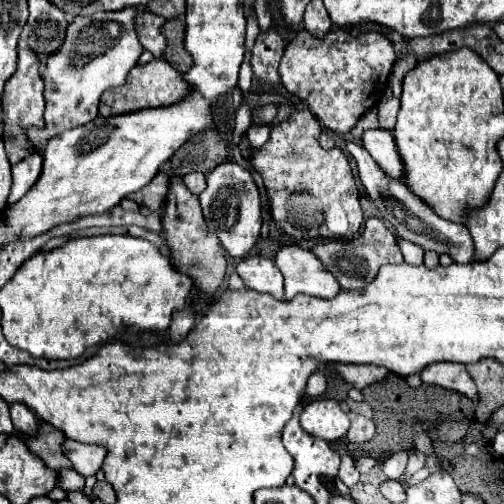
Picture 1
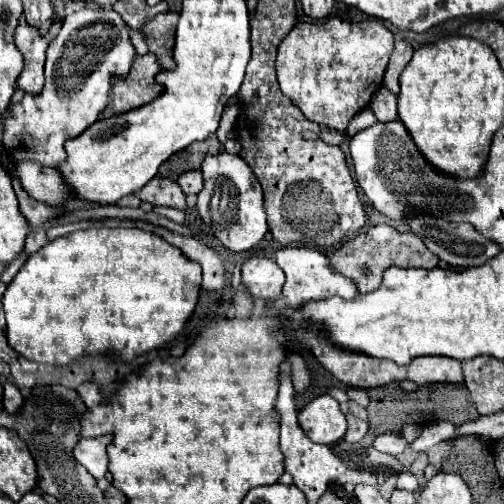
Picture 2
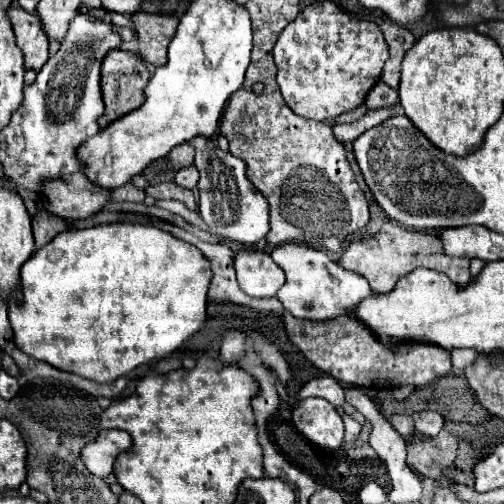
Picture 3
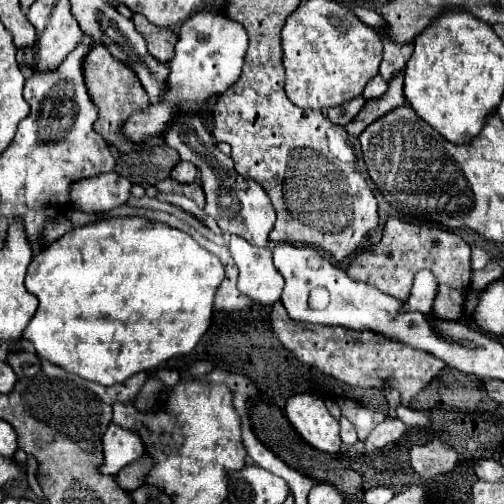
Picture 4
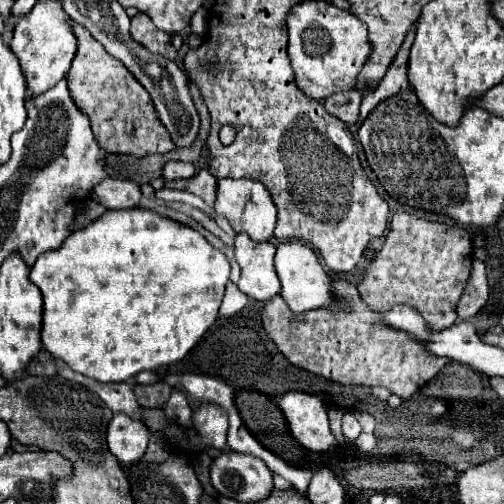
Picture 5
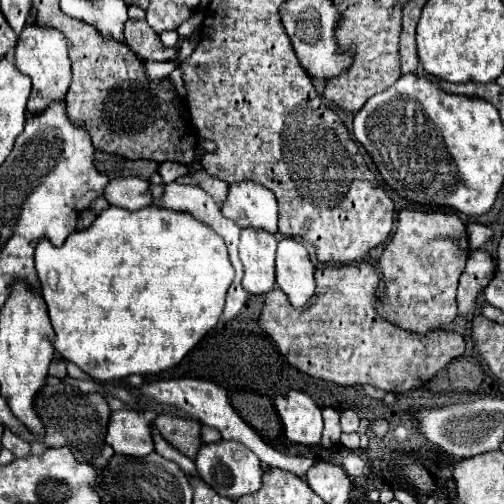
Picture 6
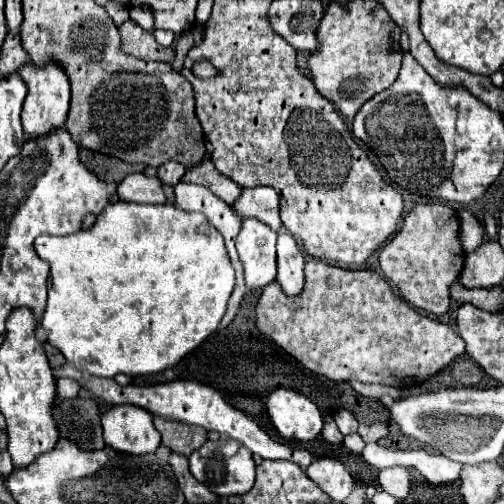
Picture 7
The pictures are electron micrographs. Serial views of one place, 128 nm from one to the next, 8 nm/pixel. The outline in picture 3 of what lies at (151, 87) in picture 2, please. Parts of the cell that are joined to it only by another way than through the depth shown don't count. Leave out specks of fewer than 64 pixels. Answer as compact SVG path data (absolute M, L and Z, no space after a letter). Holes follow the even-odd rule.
M112 50L108 56L104 56L104 64L100 70L100 88L102 88L102 100L106 106L104 116L98 120L100 128L104 130L110 122L126 116L130 110L136 110L144 102L144 86L150 80L148 66L138 54L126 52L126 50Z

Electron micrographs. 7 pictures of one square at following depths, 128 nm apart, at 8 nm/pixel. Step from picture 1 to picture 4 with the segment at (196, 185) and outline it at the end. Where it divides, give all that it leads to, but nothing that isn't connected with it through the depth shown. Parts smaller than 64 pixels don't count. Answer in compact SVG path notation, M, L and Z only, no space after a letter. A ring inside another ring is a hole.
M180 162L180 164L176 164L176 168L172 168L170 178L176 182L194 182L196 172L198 172L198 168L192 166L190 162Z

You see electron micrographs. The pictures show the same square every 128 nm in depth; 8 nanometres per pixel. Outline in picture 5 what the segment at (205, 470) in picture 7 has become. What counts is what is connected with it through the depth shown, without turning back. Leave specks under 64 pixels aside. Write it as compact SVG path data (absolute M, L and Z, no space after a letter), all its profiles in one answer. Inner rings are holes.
M224 450L218 454L210 464L210 482L212 486L228 498L234 498L238 502L258 502L264 500L272 492L272 472L262 460L256 460L256 456L240 456L240 452Z

